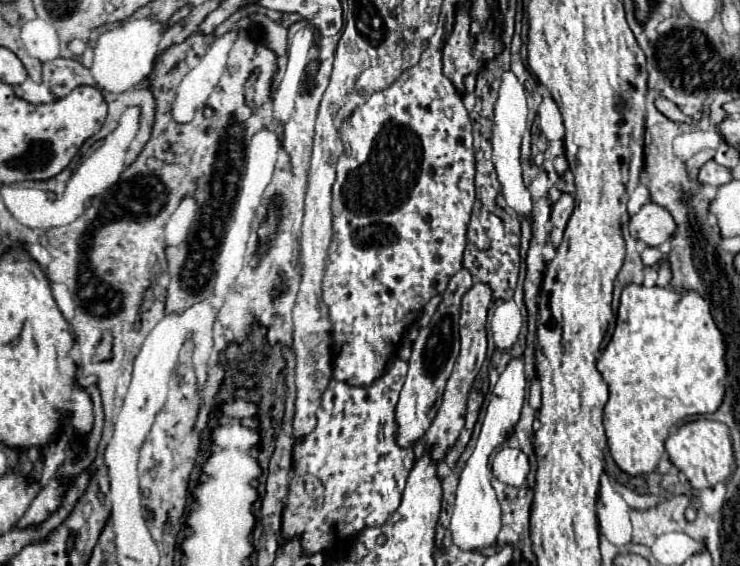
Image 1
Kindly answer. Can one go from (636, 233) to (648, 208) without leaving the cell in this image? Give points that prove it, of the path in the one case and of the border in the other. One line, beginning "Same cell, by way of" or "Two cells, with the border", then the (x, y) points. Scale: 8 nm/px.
Same cell, by way of (632, 230)

